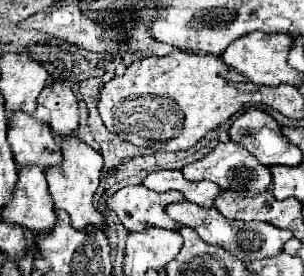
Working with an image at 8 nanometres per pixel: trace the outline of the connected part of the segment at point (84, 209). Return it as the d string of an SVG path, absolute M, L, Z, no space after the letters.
M71 134L69 138L61 140L61 152L63 152L61 166L49 166L49 170L45 170L45 176L49 182L49 194L55 202L55 208L65 210L71 216L73 226L79 230L87 228L87 226L105 228L103 216L97 212L97 208L91 202L91 198L99 186L103 156L99 152L95 152L91 146L87 146L85 142L81 142L81 138L77 134Z

